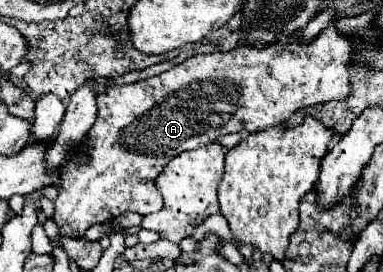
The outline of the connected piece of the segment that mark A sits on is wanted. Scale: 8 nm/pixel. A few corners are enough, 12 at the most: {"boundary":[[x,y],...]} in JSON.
{"boundary":[[357,39],[243,45],[97,95],[59,175],[69,237],[155,213],[225,133],[347,99]]}

